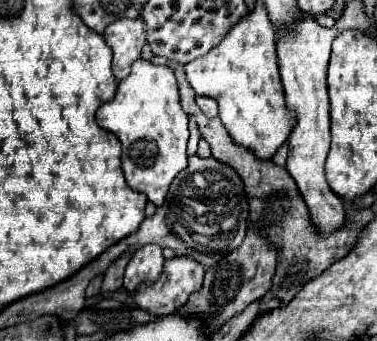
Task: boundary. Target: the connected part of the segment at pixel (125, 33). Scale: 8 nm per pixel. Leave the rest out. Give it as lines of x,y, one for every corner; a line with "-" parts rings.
140,18
136,20
116,20
104,32
106,42
114,52
112,72
118,80
124,80
130,74
132,62
142,56
142,48
148,42
146,24

